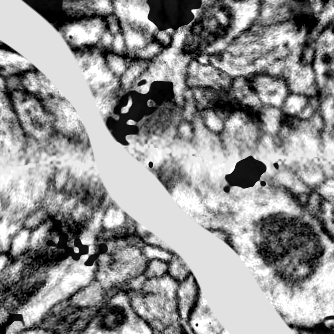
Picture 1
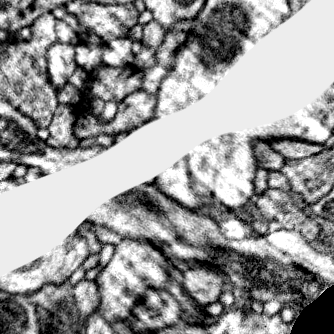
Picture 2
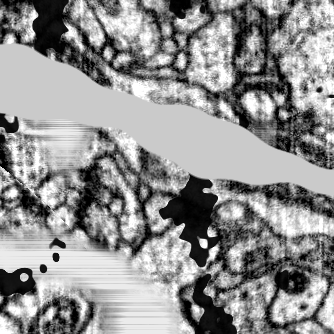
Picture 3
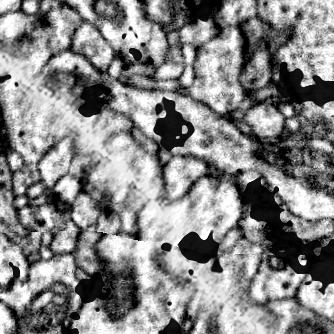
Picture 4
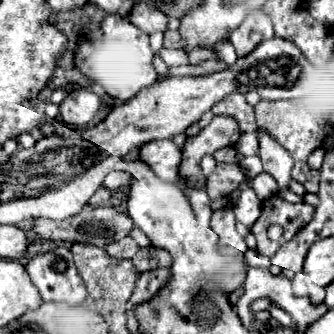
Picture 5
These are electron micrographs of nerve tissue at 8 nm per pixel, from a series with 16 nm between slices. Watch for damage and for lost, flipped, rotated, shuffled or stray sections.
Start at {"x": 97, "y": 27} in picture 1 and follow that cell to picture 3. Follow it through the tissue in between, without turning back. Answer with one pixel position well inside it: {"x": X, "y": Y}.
{"x": 192, "y": 18}

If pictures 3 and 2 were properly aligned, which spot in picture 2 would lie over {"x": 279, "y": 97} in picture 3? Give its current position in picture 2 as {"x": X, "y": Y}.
{"x": 214, "y": 309}

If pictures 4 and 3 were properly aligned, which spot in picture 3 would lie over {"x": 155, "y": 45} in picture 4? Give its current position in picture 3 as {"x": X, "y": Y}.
{"x": 146, "y": 36}

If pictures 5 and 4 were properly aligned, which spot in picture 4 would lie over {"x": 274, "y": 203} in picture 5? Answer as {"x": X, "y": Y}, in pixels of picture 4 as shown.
{"x": 57, "y": 207}

